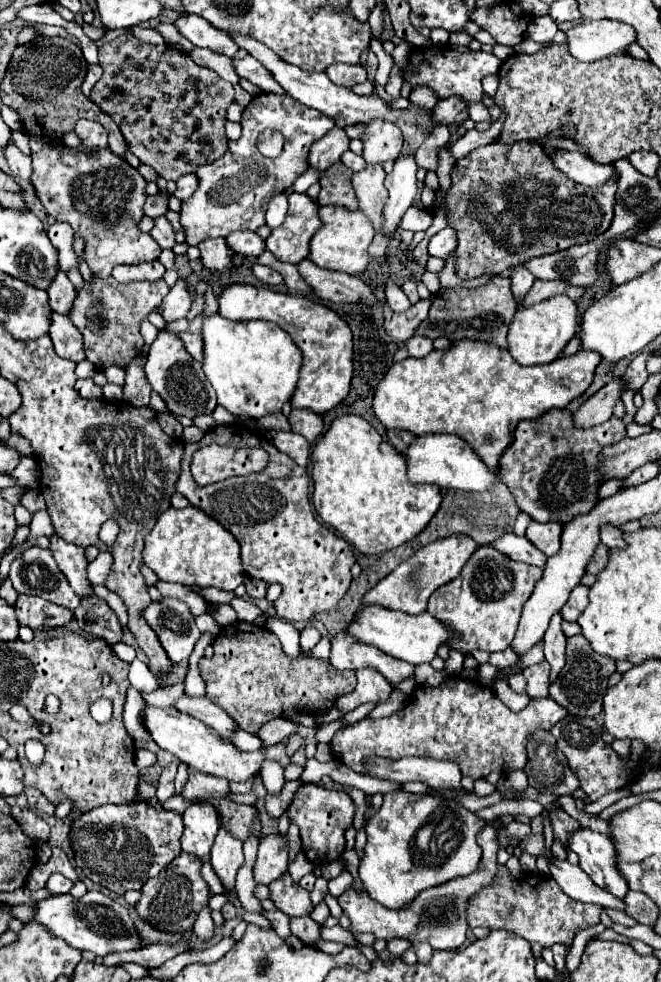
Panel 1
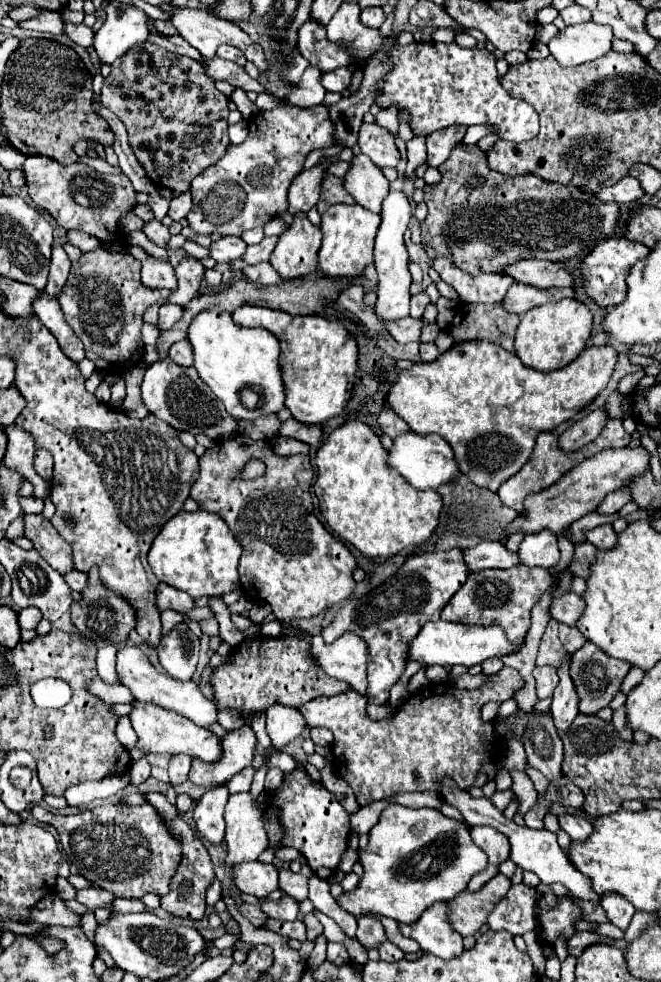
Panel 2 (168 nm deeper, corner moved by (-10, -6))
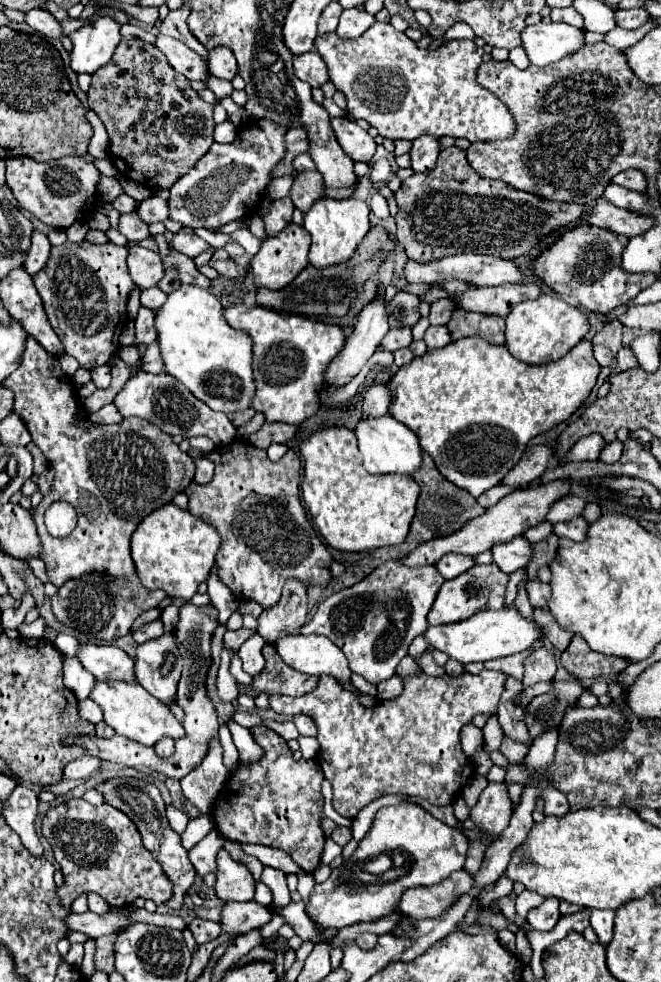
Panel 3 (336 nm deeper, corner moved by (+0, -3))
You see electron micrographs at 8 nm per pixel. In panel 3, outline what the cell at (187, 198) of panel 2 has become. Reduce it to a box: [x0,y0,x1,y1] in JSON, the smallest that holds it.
[136,196,168,226]

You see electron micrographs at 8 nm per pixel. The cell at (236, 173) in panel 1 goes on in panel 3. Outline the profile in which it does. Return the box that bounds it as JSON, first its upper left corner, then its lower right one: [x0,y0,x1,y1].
[170,120,286,230]

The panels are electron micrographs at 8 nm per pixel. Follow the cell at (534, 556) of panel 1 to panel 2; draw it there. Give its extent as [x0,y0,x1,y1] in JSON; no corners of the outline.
[464,541,520,571]

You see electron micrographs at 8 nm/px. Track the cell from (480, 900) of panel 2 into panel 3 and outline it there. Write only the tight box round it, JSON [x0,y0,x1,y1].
[398,870,474,920]

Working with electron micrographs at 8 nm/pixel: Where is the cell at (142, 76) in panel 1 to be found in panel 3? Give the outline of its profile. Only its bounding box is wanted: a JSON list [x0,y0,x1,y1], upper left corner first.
[88,40,212,188]

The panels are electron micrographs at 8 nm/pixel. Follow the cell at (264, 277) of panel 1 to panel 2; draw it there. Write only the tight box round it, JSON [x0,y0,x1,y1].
[242,263,282,285]

